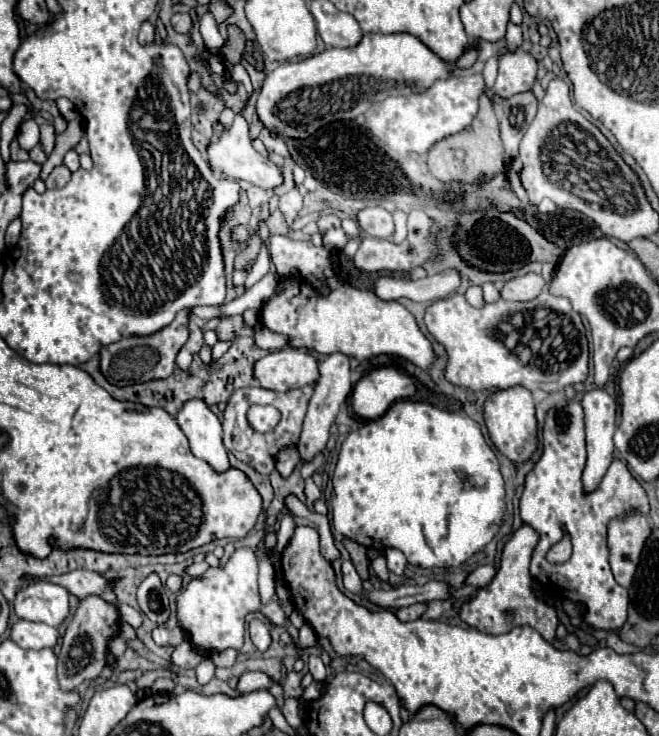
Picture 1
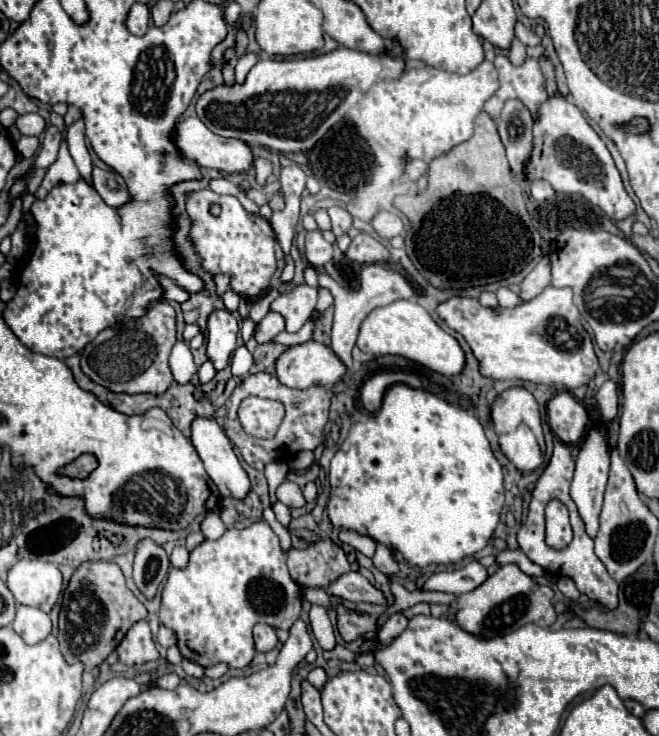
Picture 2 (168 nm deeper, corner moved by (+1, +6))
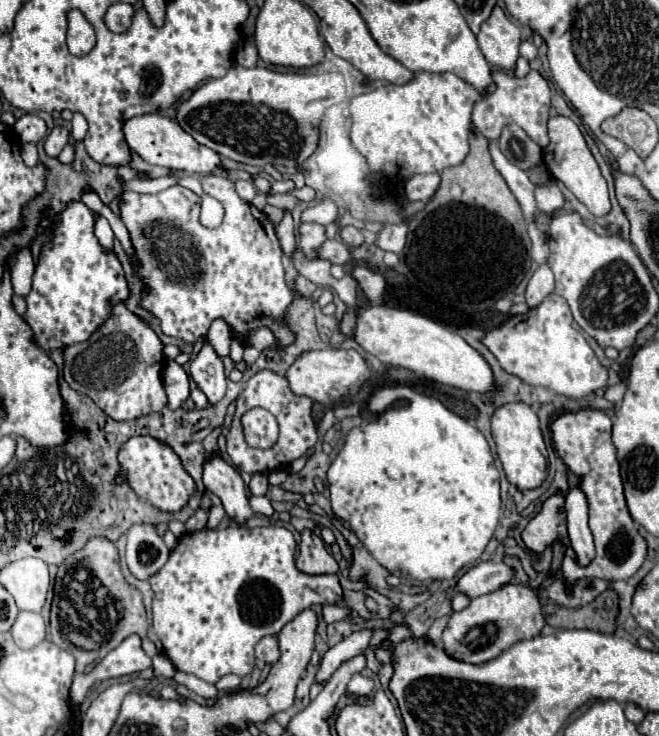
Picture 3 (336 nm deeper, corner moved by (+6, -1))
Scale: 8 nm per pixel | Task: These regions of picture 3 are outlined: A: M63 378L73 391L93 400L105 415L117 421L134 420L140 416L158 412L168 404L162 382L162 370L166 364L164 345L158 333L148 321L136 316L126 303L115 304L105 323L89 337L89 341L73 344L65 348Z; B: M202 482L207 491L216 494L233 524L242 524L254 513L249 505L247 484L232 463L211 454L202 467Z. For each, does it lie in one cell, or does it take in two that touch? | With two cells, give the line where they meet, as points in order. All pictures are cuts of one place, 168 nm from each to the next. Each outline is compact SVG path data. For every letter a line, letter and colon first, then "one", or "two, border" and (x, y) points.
A: one
B: one

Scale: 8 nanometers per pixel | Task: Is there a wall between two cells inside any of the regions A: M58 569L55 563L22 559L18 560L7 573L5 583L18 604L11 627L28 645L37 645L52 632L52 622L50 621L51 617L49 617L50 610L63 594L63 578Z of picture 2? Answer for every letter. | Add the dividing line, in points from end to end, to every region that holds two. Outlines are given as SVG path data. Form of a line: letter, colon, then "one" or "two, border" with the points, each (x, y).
A: two, border (18, 605), (20, 603), (34, 606), (48, 614)

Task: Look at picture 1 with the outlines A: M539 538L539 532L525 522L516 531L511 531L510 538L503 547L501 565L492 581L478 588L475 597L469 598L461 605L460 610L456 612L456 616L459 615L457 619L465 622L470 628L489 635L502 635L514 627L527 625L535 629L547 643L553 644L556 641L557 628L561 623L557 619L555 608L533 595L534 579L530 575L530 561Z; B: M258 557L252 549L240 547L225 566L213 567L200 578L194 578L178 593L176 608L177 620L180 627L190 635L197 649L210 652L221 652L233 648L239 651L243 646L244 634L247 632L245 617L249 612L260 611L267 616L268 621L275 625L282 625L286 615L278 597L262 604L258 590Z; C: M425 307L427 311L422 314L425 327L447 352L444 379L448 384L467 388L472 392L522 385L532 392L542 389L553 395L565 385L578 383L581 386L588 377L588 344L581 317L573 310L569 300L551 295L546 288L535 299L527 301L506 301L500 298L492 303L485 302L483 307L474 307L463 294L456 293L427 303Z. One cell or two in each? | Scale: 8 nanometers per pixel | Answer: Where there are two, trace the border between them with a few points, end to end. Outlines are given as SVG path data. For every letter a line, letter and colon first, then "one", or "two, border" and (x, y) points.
A: one
B: one
C: one

